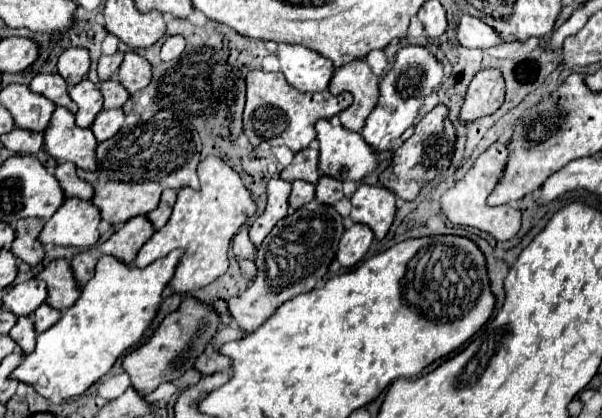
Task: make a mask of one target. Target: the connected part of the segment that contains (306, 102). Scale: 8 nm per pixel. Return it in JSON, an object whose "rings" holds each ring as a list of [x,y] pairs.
{"rings":[[[251,70],[247,74],[247,104],[243,112],[243,130],[253,146],[259,146],[261,142],[267,142],[269,146],[281,146],[285,144],[291,148],[291,152],[299,152],[307,148],[317,132],[315,122],[319,118],[331,118],[351,104],[351,94],[339,94],[333,96],[329,90],[325,92],[297,92],[293,86],[287,84],[285,76],[281,72],[263,72],[263,70]]]}

